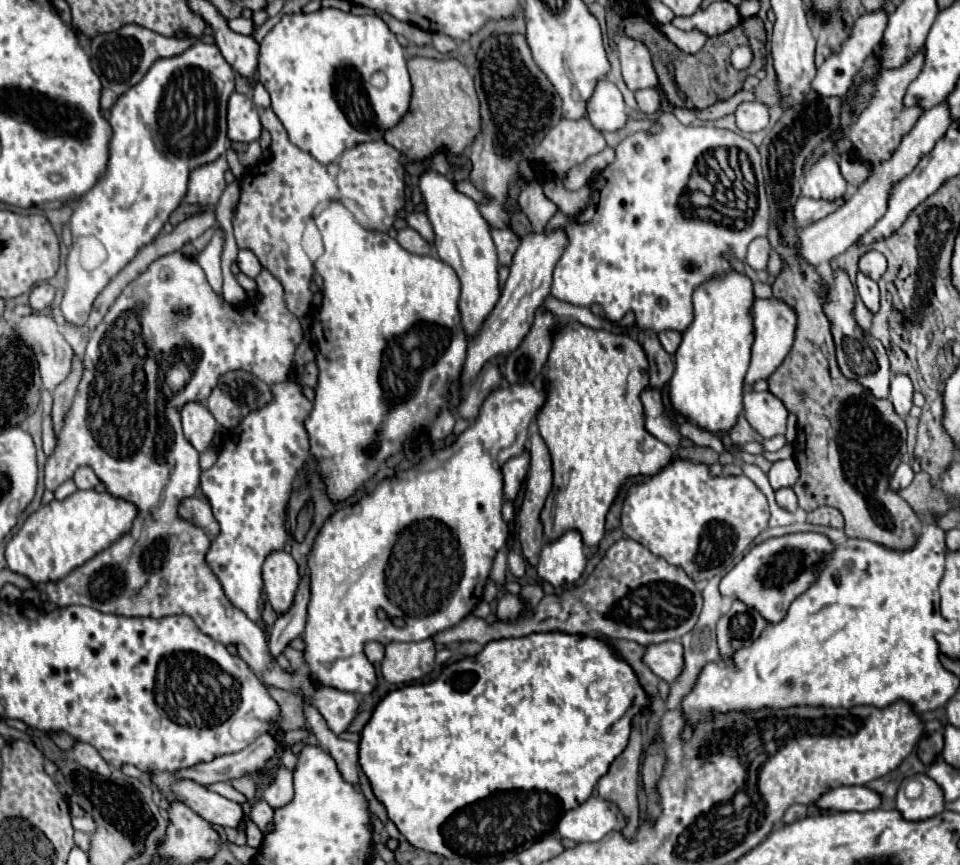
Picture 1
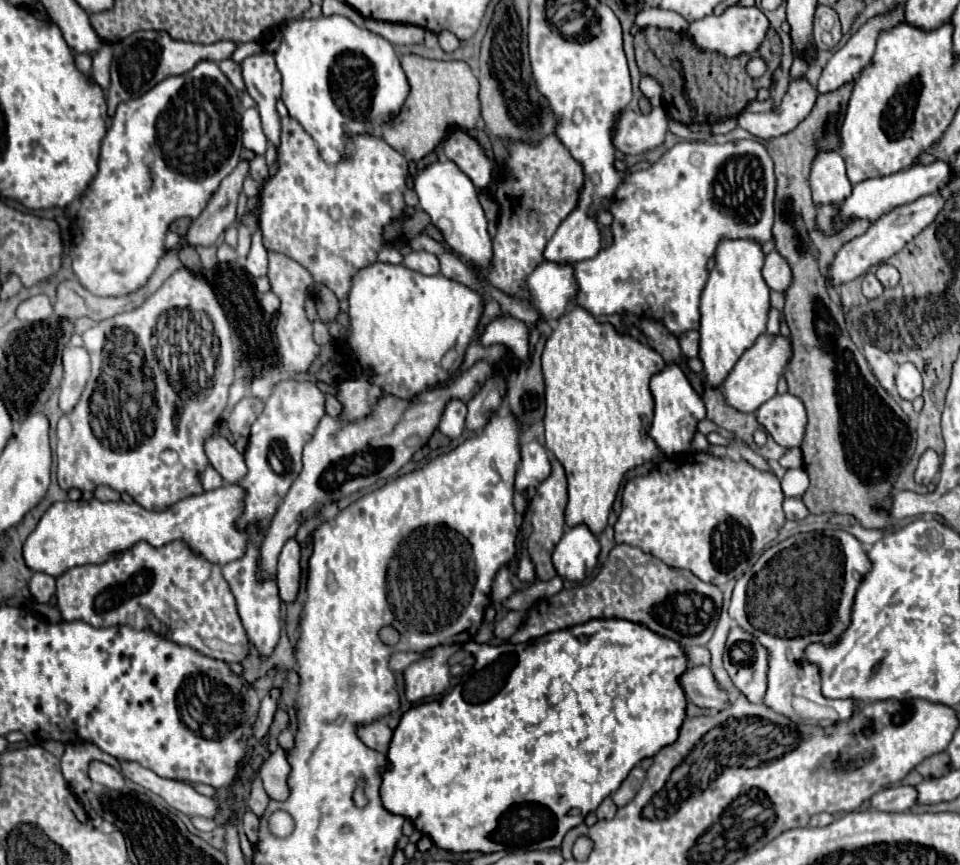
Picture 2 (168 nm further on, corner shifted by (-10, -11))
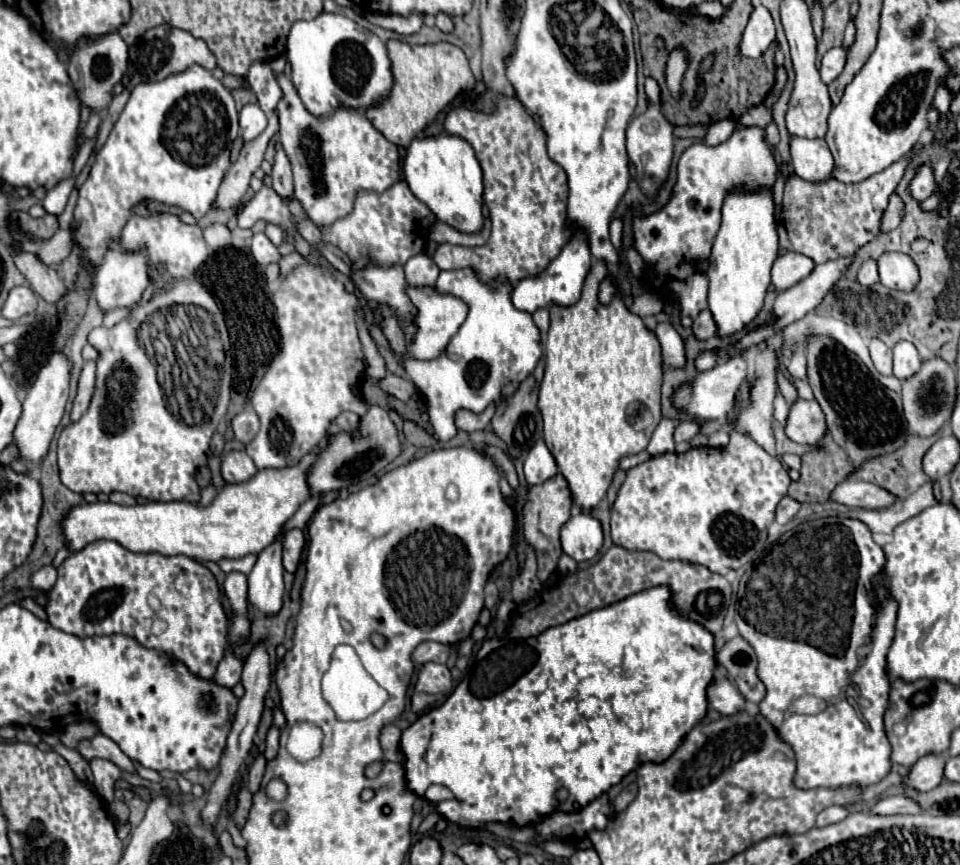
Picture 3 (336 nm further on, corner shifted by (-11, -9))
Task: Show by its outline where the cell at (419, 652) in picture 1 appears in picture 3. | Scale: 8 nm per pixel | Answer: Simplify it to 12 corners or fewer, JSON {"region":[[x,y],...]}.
{"region":[[447,665],[421,667],[411,709],[421,713],[449,695],[453,679]]}

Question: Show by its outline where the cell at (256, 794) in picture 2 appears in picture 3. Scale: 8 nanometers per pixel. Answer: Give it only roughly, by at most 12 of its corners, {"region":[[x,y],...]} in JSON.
{"region":[[263,755],[253,761],[249,769],[249,787],[251,793],[259,791],[265,761]]}

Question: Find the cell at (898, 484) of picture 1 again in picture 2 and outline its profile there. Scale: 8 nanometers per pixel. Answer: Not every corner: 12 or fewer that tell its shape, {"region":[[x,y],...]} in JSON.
{"region":[[924,451],[916,467],[916,483],[928,485],[940,471],[940,455]]}

